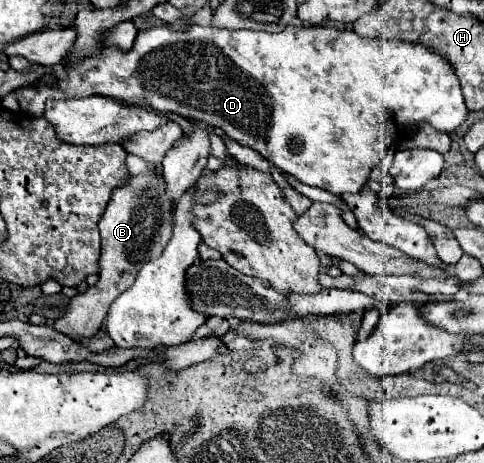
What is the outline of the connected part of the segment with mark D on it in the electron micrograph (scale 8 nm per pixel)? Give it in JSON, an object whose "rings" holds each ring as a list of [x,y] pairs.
{"rings":[[[198,24],[188,28],[188,32],[172,32],[172,28],[168,28],[168,26],[156,26],[150,30],[140,30],[136,34],[136,40],[134,40],[134,46],[130,52],[122,52],[120,48],[114,48],[114,46],[102,48],[96,56],[86,56],[80,64],[76,64],[76,68],[66,68],[66,72],[68,72],[68,76],[64,80],[56,80],[54,84],[36,84],[36,86],[18,88],[16,98],[18,98],[20,110],[30,114],[30,116],[42,116],[48,98],[58,98],[58,96],[84,98],[84,96],[92,96],[92,94],[112,96],[112,98],[122,100],[126,104],[148,104],[158,112],[176,112],[188,120],[198,120],[198,122],[204,122],[208,126],[222,128],[226,136],[230,136],[232,140],[236,140],[242,146],[254,148],[256,152],[260,152],[266,160],[270,160],[282,172],[292,174],[294,178],[298,178],[304,184],[324,188],[336,196],[342,196],[348,192],[350,194],[360,192],[372,169],[386,154],[386,147],[400,142],[405,137],[405,133],[416,124],[426,122],[432,128],[436,128],[438,132],[452,134],[468,116],[468,108],[464,104],[464,96],[460,90],[460,80],[458,80],[452,64],[446,58],[442,58],[436,50],[432,50],[424,44],[404,42],[404,40],[364,40],[354,30],[336,30],[330,26],[328,28],[324,28],[324,26],[310,26],[310,28],[288,26],[278,34],[254,32],[254,30],[234,30],[232,32],[232,30],[204,28]]]}

